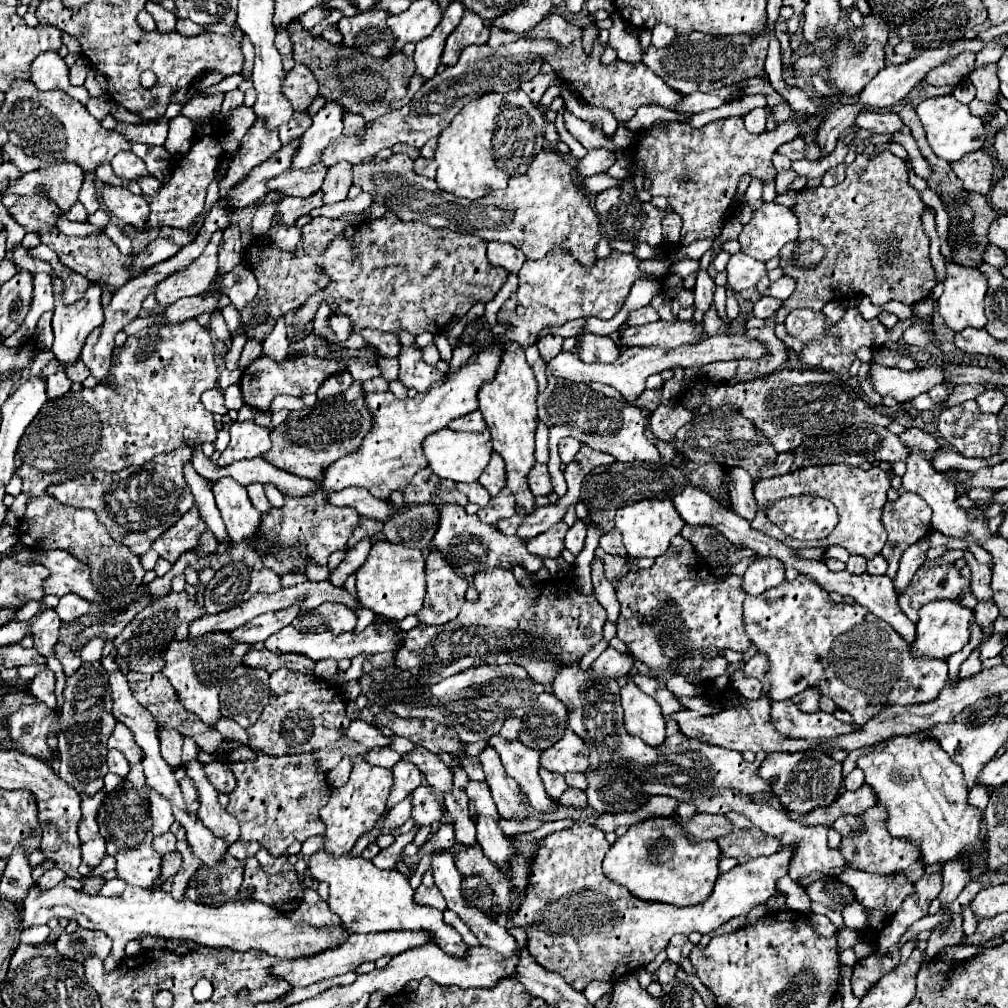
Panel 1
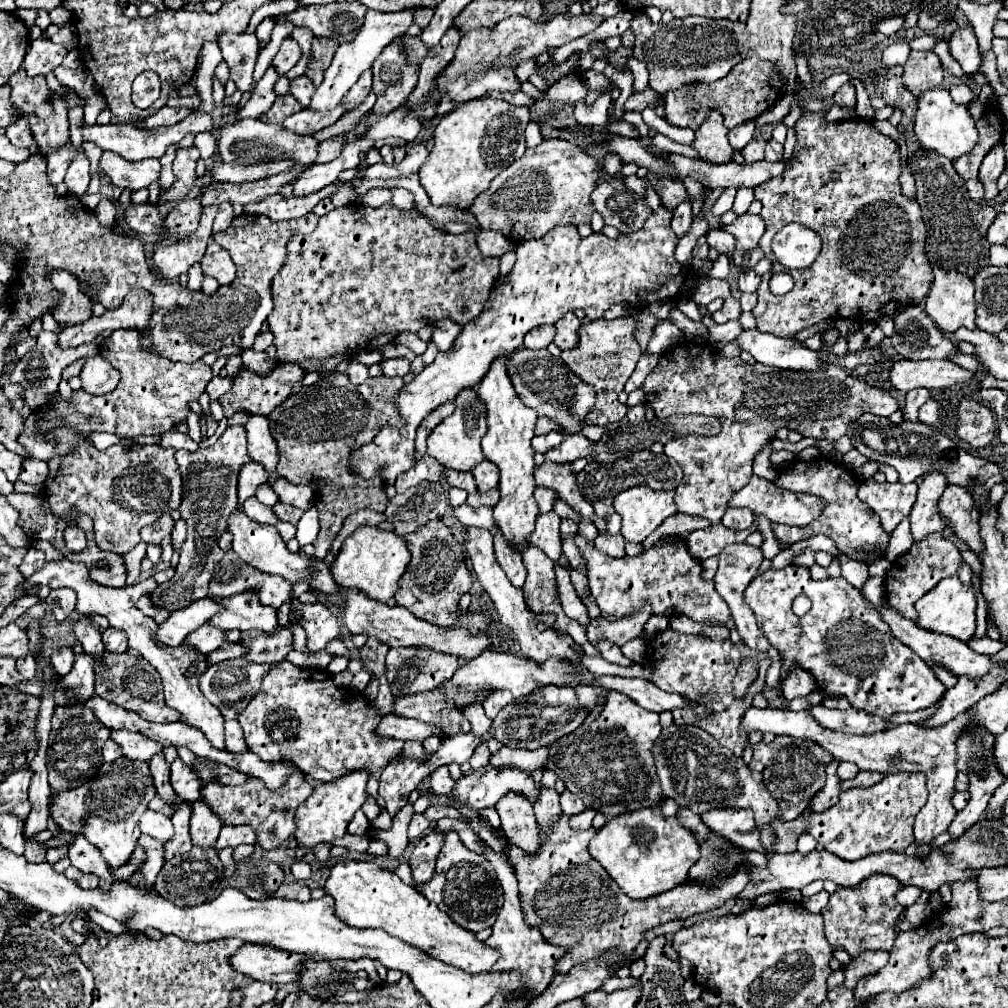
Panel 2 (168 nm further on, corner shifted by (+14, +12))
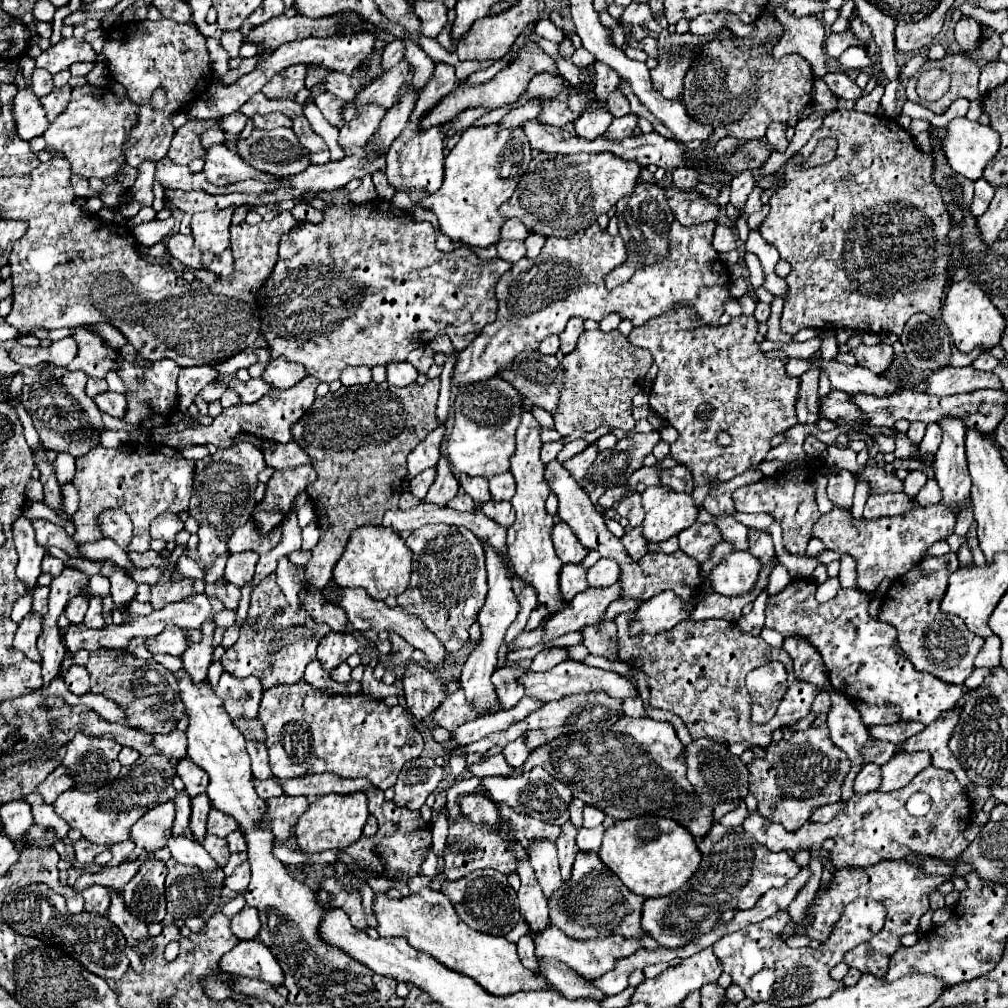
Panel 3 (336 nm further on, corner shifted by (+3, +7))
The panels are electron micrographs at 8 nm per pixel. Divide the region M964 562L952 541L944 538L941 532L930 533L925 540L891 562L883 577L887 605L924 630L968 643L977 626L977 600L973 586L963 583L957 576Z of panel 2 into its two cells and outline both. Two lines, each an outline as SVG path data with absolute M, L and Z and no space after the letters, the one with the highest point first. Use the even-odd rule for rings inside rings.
M941 532L930 533L925 540L915 544L906 552L891 562L884 580L887 605L895 608L906 619L915 621L917 616L915 603L924 594L930 592L934 586L949 576L958 574L960 566L964 564L960 550L952 541L944 538Z
M957 575L944 578L930 592L927 592L915 603L917 616L915 623L924 630L937 632L938 635L951 636L968 643L976 630L977 600L973 586L960 581Z

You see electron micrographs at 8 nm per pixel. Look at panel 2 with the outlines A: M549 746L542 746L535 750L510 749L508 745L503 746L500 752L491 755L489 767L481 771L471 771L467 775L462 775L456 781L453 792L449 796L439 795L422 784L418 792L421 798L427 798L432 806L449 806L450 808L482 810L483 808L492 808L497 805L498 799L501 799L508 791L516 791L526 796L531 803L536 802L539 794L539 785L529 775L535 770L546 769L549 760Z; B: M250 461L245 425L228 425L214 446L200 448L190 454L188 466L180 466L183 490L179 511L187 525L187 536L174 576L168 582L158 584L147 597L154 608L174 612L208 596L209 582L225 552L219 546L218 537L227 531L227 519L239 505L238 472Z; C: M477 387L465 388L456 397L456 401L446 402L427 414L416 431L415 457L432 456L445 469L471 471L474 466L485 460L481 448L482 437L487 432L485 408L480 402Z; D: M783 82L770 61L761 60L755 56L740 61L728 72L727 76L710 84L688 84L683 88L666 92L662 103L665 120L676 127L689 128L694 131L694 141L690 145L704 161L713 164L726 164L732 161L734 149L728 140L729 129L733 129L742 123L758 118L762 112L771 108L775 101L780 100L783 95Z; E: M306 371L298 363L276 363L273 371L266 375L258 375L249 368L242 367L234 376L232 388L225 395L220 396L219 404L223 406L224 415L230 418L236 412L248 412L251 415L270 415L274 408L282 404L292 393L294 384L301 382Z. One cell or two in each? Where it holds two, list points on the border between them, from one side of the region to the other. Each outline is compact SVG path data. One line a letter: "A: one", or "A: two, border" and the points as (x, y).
A: two, border (489, 767), (511, 767), (525, 770), (528, 773)
B: one
C: two, border (455, 401), (453, 411), (442, 419), (427, 435), (426, 454)
D: two, border (729, 128), (724, 124), (722, 115), (714, 107), (706, 114), (694, 131)
E: one

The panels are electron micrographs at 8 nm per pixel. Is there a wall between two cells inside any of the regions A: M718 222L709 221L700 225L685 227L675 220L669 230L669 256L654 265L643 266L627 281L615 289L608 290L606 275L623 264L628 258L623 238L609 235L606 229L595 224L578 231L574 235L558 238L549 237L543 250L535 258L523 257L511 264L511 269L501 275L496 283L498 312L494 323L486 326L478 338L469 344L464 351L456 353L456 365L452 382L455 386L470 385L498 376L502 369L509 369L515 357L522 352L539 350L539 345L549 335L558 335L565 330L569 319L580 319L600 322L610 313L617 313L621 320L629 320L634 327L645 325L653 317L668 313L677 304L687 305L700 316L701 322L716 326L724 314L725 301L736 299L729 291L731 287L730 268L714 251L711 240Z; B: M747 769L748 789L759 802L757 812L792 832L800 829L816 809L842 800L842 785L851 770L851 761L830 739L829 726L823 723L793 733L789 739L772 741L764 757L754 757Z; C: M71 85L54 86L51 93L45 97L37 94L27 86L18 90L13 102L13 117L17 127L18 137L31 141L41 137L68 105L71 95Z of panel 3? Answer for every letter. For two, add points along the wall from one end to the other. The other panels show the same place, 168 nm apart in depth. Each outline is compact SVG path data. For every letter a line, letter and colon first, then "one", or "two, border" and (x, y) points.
A: one
B: one
C: two, border (40, 97), (40, 105), (45, 111), (46, 119), (49, 122)

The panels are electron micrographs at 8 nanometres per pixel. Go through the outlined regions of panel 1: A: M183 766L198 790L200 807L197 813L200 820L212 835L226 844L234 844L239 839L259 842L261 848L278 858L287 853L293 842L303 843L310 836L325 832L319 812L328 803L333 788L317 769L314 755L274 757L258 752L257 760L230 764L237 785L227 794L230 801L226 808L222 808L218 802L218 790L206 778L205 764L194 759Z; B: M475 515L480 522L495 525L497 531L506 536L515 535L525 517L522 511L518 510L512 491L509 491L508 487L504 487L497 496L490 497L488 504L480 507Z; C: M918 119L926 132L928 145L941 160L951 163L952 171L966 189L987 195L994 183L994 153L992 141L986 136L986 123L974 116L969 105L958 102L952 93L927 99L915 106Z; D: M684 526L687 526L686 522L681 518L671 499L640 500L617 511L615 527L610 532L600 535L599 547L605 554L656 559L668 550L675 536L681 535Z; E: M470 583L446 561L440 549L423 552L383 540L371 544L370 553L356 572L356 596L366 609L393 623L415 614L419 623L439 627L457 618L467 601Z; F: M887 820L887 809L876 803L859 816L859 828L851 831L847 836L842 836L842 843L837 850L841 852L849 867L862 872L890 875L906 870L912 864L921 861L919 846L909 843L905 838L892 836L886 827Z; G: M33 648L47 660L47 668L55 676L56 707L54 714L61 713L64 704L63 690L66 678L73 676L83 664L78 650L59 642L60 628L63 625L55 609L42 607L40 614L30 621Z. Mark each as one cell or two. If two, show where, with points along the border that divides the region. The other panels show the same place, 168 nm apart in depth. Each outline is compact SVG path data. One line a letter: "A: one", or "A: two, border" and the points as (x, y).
A: two, border (224, 809), (238, 821), (239, 838)
B: two, border (518, 510), (510, 517), (499, 519), (495, 525)
C: two, border (987, 140), (978, 150), (971, 151), (951, 163)
D: two, border (615, 526), (621, 533), (622, 543), (627, 554)
E: two, border (426, 552), (424, 557), (426, 589), (421, 607), (415, 614)
F: one
G: two, border (58, 641), (54, 647), (55, 656), (67, 676)

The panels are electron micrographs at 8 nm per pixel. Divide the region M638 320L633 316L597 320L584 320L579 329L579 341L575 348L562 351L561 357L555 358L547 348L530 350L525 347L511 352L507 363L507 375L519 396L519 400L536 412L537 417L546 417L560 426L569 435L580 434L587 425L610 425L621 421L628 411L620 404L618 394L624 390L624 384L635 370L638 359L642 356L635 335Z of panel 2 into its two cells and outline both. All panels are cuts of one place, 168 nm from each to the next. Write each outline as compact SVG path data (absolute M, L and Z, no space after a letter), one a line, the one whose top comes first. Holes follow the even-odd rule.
M633 316L597 320L584 320L579 329L579 341L575 348L562 351L561 358L574 375L578 375L583 383L595 389L597 401L595 409L586 416L587 425L610 425L621 421L628 411L626 405L620 404L618 394L624 390L624 384L635 370L638 359L642 356L635 335L638 320Z
M525 347L511 352L507 363L507 375L519 396L519 400L536 412L537 417L546 417L560 426L569 435L584 430L586 416L595 409L597 395L590 384L583 383L570 371L562 358L555 358L547 348L530 350Z

